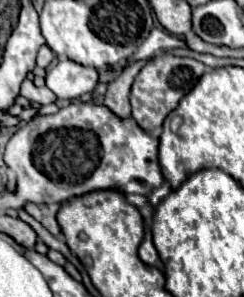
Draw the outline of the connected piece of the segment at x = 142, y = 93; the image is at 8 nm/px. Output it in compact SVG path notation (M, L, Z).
M156 55L152 61L146 63L146 67L138 73L134 79L132 91L130 91L130 103L132 103L132 117L146 129L148 133L154 133L160 129L164 119L178 107L178 101L196 85L196 81L202 77L206 67L188 57L176 57L176 55Z

